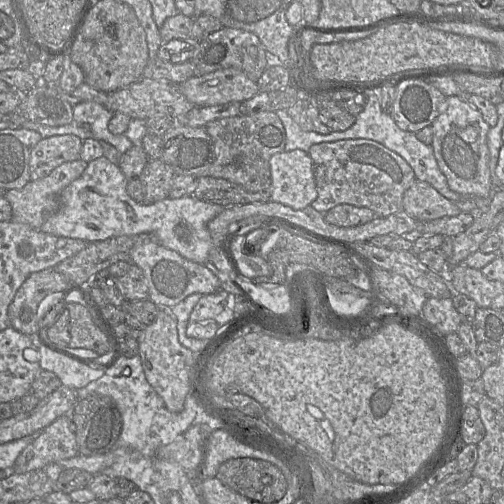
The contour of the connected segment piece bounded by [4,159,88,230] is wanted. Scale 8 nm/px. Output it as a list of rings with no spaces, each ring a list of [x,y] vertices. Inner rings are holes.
[[[82,159],[65,162],[42,179],[29,181],[20,189],[7,190],[4,197],[12,207],[12,220],[39,230],[44,221],[58,210],[61,192],[83,174],[87,164]]]

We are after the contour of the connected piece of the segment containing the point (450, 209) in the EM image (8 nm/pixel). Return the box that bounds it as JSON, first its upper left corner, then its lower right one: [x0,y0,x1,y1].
[403,180,462,222]

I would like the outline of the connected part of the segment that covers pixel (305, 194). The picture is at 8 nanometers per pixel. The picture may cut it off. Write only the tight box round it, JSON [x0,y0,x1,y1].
[269,149,317,210]

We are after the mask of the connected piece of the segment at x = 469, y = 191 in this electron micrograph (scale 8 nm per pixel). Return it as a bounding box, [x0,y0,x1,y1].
[431,96,491,198]

